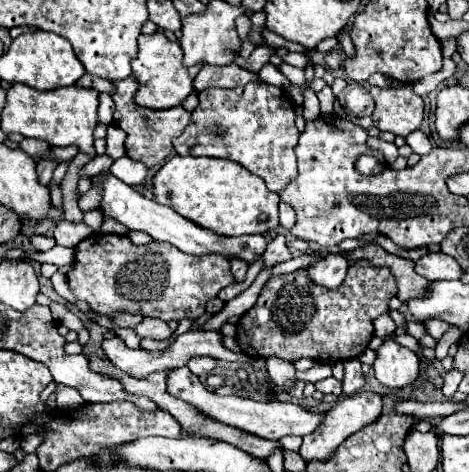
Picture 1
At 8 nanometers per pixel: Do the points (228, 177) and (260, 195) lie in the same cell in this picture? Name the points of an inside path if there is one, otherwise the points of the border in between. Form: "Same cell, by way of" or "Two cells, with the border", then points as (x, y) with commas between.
Same cell, by way of (230, 180)

